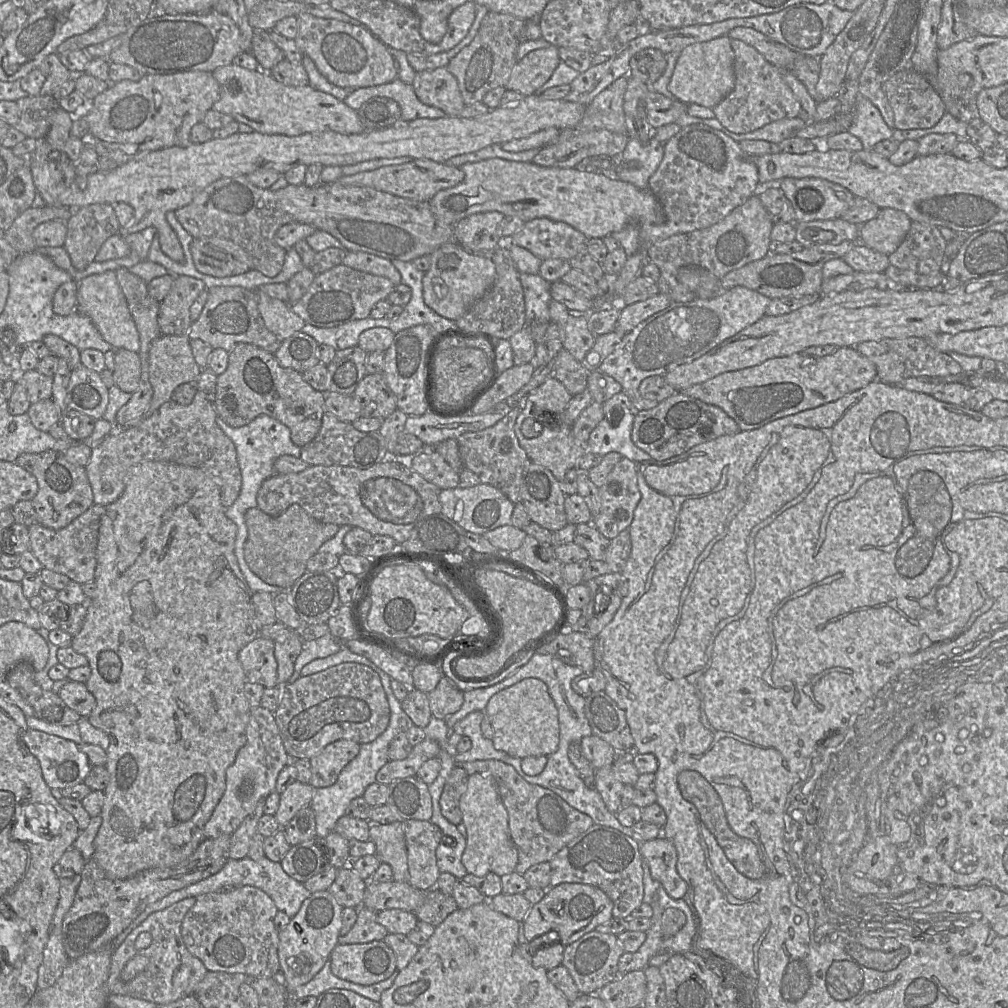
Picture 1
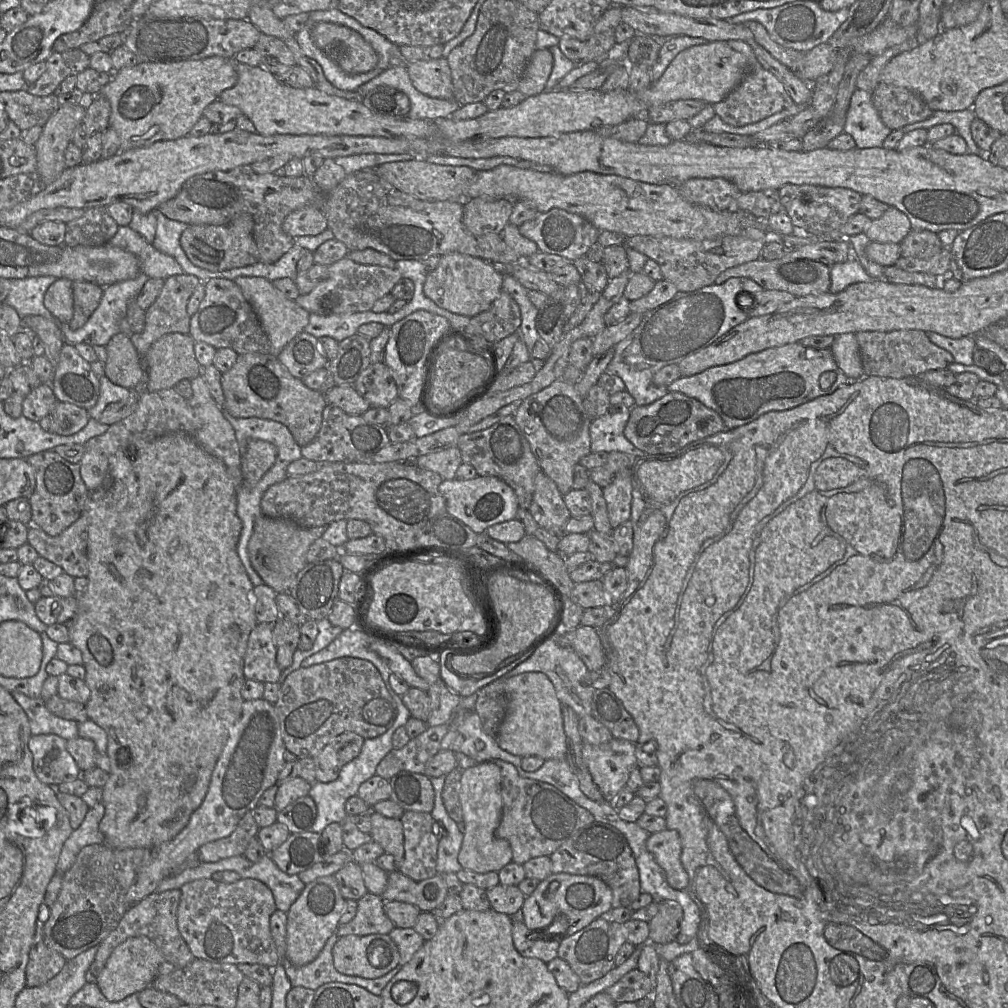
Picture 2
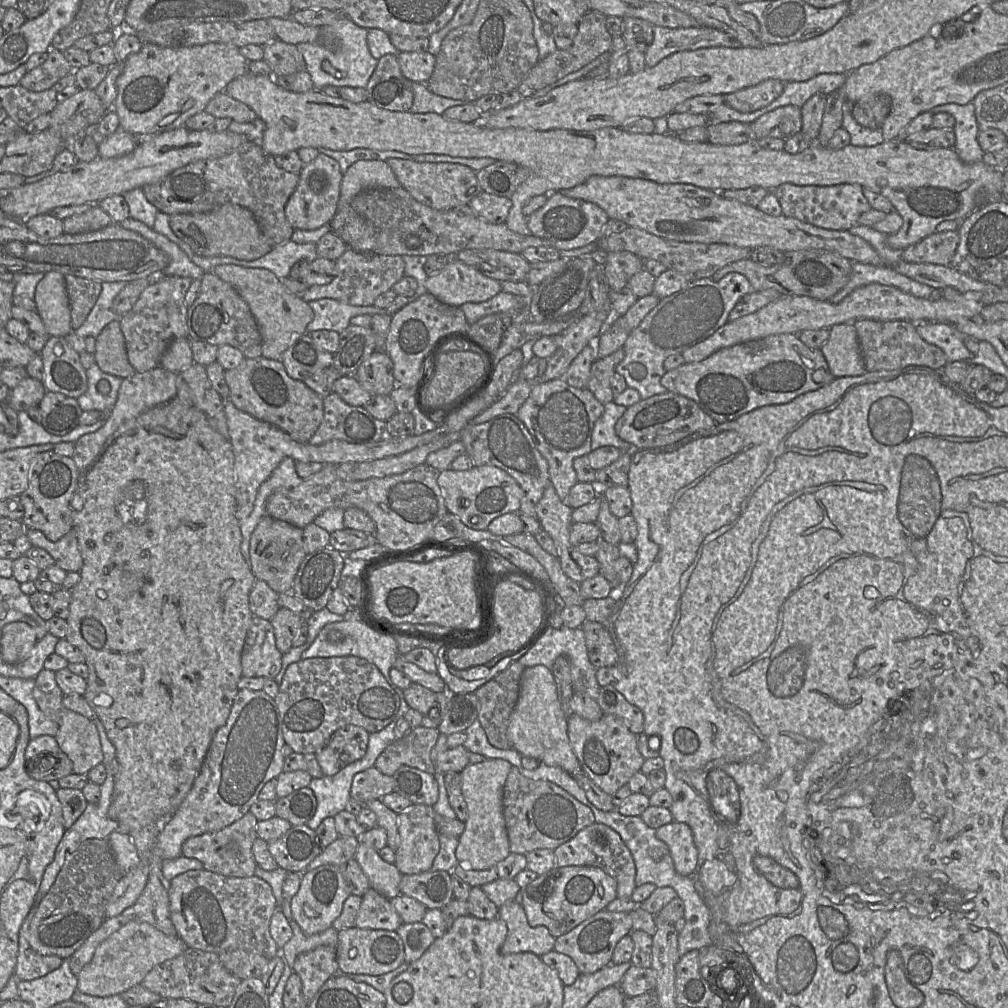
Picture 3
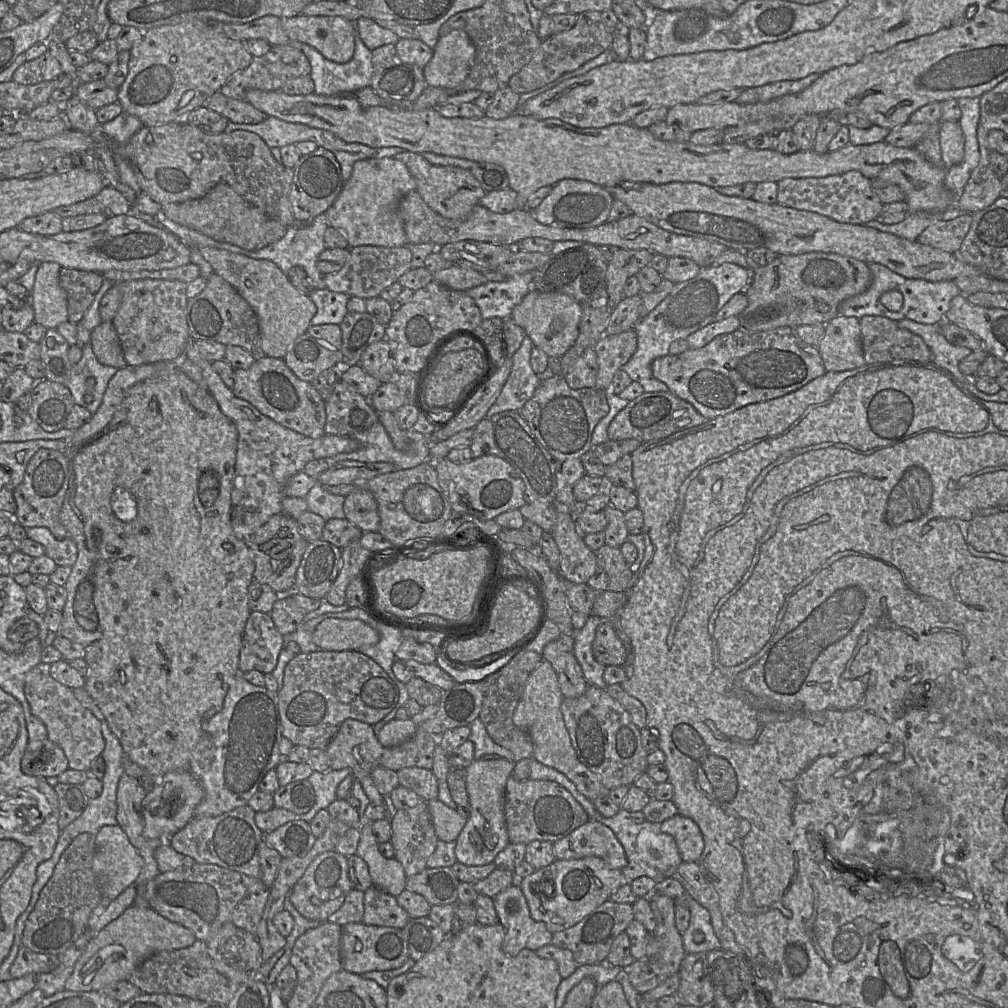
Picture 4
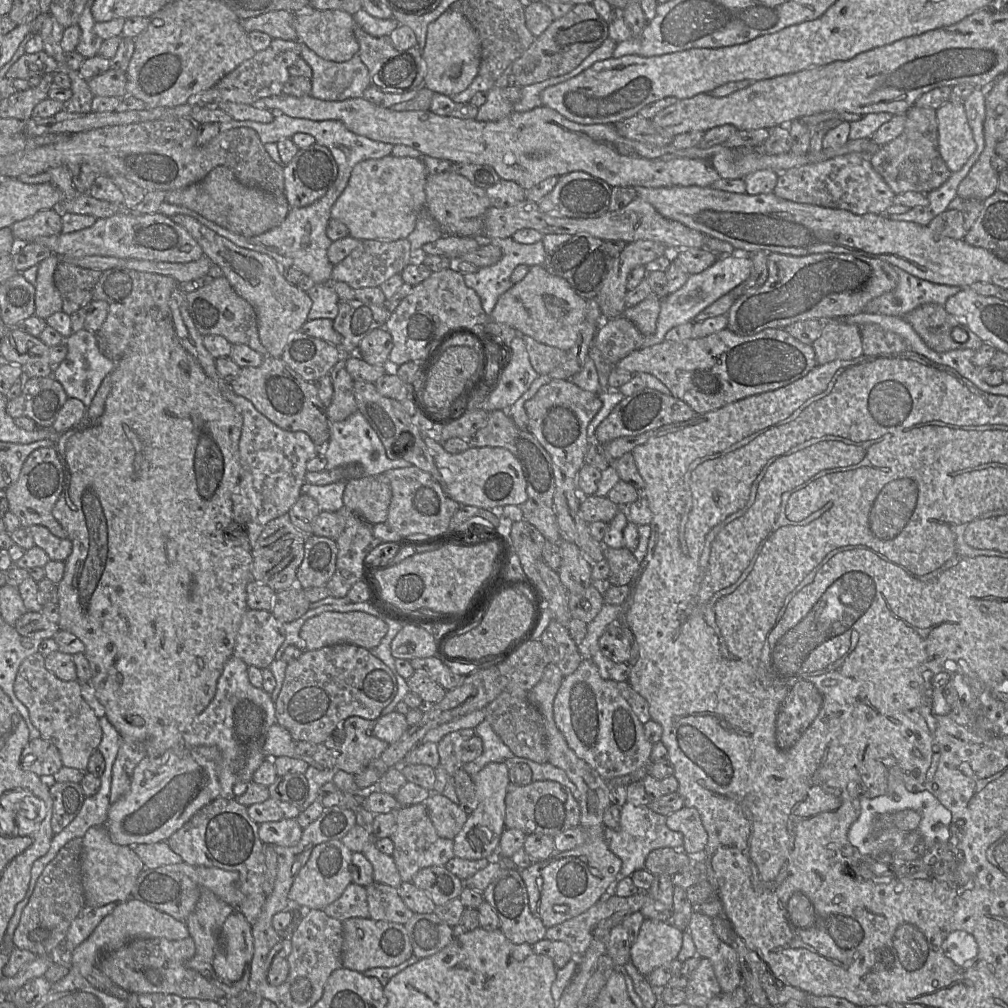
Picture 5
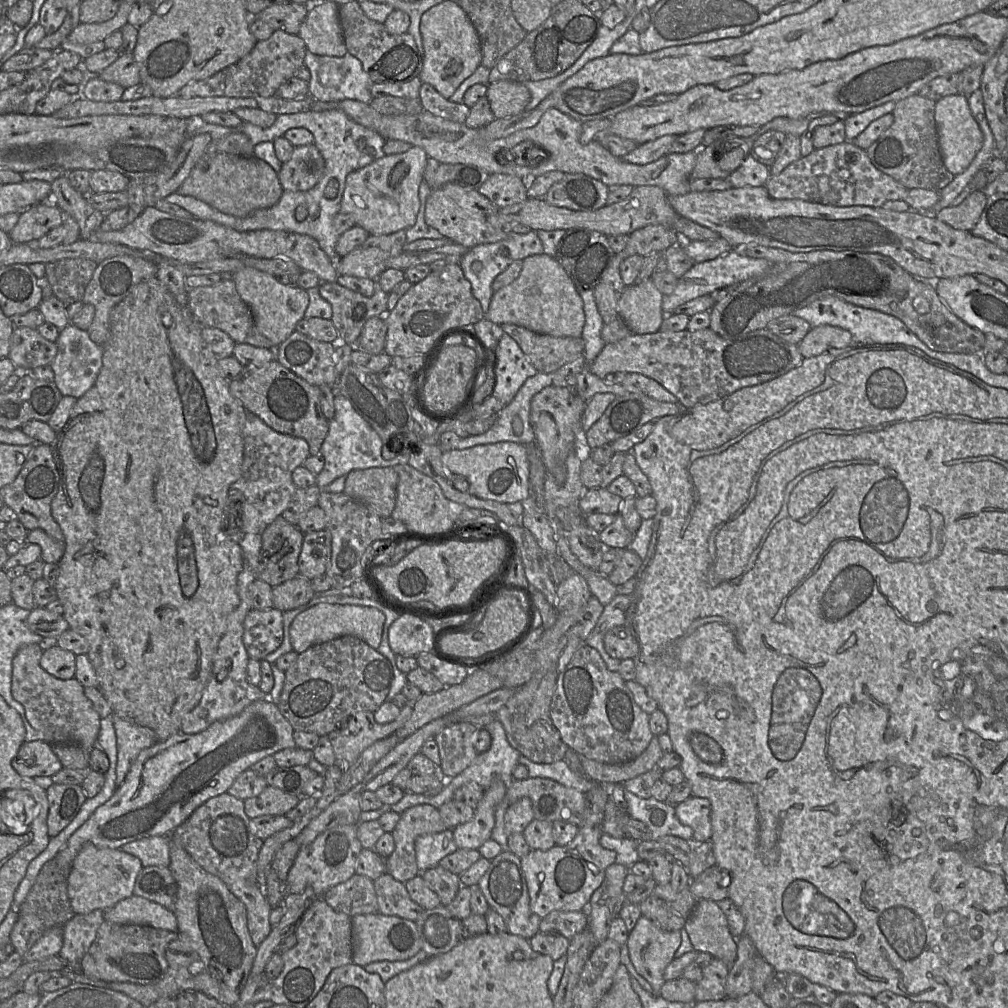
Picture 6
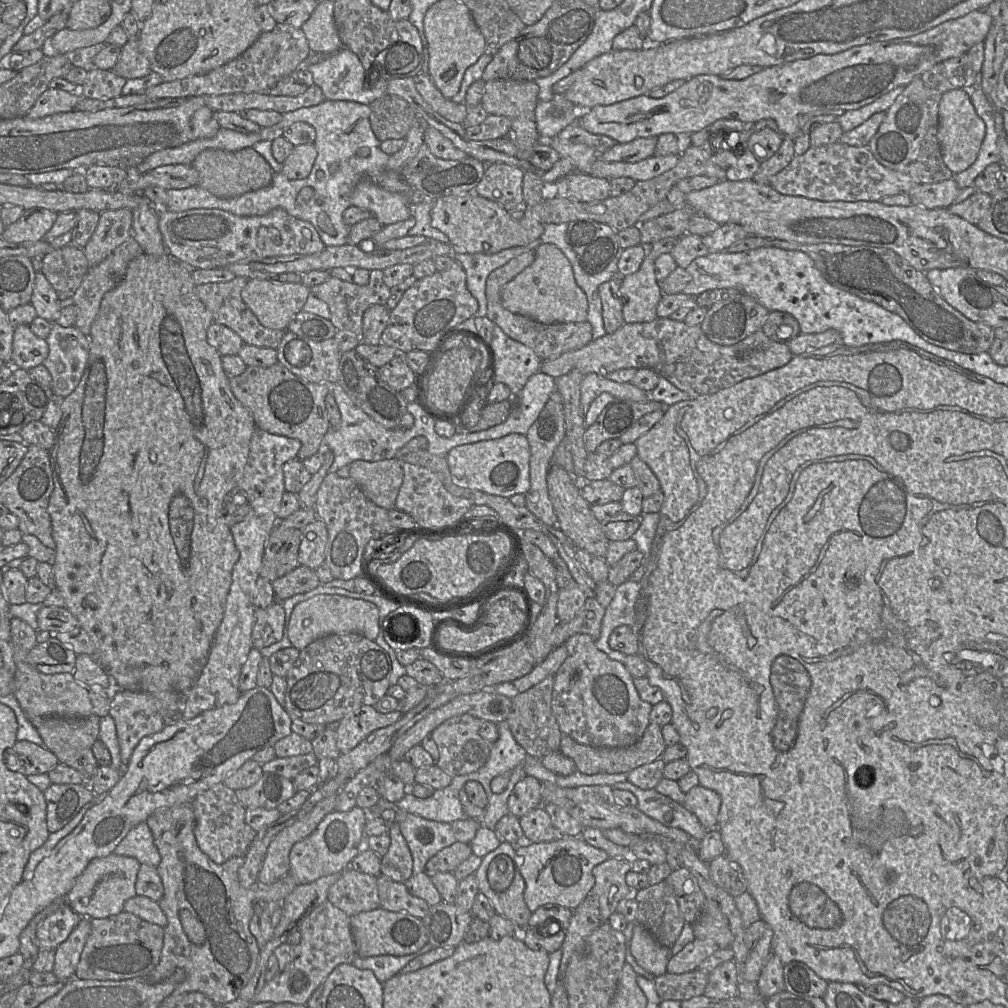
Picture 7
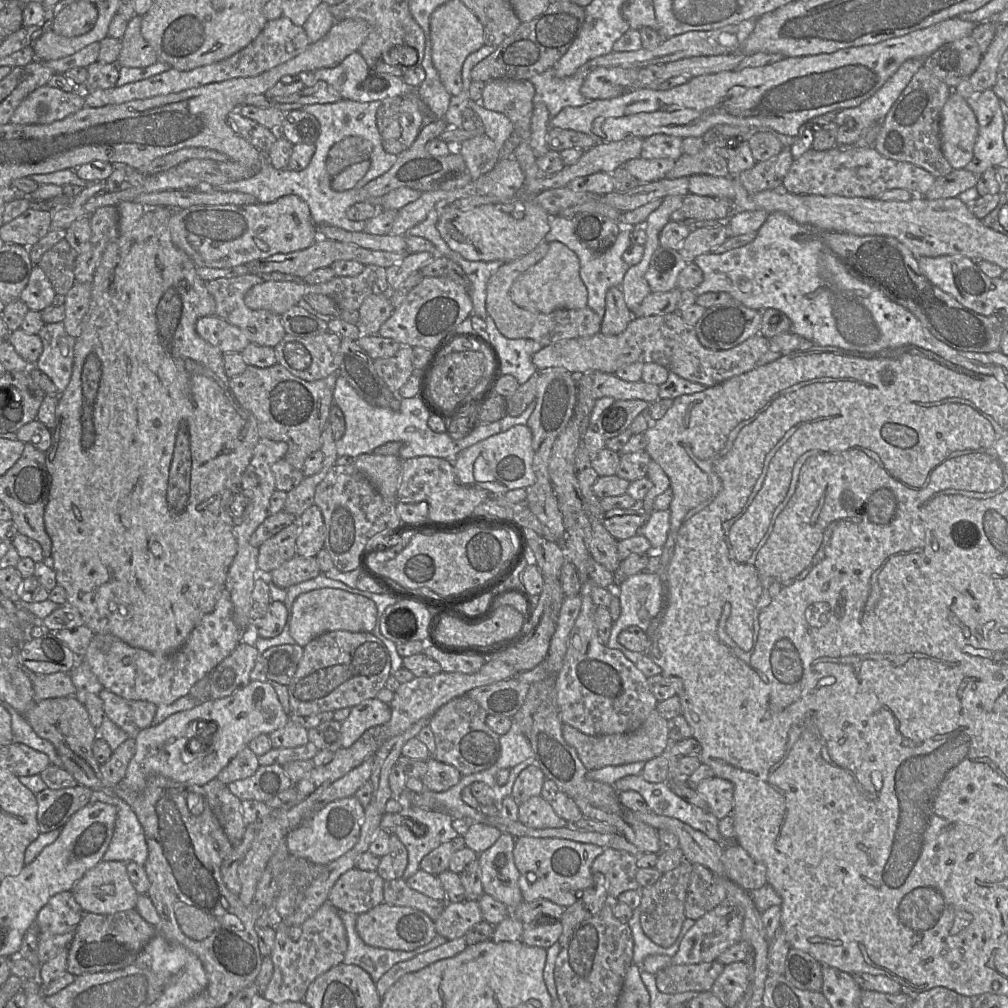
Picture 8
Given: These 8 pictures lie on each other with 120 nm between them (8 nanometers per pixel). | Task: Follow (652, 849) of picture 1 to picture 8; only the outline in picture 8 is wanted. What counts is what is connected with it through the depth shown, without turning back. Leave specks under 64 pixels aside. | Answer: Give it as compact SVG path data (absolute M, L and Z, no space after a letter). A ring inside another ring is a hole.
M714 776L701 781L694 788L706 800L709 812L716 818L720 820L730 815L734 806L733 783Z

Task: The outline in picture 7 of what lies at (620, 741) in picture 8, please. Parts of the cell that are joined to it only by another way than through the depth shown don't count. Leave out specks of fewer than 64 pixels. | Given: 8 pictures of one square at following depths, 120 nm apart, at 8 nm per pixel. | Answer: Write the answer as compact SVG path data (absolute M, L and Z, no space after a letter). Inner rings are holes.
M650 722L642 738L626 748L592 747L579 744L571 737L562 734L560 752L570 758L577 770L586 775L630 773L634 769L659 759L666 749L662 728Z

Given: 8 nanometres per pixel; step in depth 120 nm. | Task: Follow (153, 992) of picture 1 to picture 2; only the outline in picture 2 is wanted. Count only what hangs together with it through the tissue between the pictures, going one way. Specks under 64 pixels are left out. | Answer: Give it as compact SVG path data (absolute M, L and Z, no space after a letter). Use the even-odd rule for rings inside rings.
M180 890L153 892L132 905L125 913L118 926L99 944L87 980L96 982L99 973L105 967L114 949L125 940L135 936L146 936L151 939L163 955L163 962L157 970L157 975L166 975L190 964L196 957L183 939L177 924L177 912L181 899Z

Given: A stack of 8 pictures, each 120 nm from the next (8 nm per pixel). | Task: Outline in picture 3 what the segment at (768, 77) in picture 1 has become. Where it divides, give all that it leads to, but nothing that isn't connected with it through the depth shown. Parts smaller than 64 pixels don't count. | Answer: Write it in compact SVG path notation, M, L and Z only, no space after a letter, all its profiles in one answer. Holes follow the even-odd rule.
M769 79L755 86L724 95L724 103L740 112L753 112L769 105L784 89L780 80Z

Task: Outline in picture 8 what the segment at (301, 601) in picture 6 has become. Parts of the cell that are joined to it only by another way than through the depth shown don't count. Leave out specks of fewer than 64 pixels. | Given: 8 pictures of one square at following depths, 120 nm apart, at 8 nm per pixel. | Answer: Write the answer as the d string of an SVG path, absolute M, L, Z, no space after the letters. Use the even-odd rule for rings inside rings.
M295 555L290 560L274 569L269 575L264 575L276 586L288 587L317 577L321 573L316 557L301 557Z

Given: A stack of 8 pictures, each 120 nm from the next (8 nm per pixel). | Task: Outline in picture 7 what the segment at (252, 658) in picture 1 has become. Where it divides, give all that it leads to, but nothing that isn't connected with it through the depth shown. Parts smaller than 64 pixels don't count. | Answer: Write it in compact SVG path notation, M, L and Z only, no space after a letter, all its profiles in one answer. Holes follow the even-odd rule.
M275 601L265 609L255 610L252 629L253 647L260 650L279 642L283 636L285 611L281 602Z

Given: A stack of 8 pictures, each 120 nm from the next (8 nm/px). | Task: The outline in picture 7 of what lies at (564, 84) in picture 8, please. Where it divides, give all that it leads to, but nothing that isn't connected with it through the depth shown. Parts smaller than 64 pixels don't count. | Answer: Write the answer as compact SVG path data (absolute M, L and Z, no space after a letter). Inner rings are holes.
M554 94L553 99L546 102L538 101L535 113L539 144L546 144L546 140L557 136L589 109L574 105L565 94Z

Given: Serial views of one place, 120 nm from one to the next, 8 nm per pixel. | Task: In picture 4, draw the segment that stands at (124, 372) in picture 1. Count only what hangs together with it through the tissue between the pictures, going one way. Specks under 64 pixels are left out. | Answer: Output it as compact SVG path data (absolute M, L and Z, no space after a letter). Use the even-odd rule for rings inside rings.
M102 321L93 329L90 343L95 356L101 364L113 366L116 369L128 365L112 321Z

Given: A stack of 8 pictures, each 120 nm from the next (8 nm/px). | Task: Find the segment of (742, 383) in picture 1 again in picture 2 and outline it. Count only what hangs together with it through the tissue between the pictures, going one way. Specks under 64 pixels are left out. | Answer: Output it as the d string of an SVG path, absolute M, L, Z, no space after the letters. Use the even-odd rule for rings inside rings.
M799 342L785 344L752 353L729 364L714 366L692 376L681 376L667 386L668 391L681 392L696 398L708 408L719 414L728 429L748 424L770 411L782 411L794 408L826 393L819 385L820 376L824 372L834 371L838 377L838 386L850 382L838 368L830 349L815 349Z

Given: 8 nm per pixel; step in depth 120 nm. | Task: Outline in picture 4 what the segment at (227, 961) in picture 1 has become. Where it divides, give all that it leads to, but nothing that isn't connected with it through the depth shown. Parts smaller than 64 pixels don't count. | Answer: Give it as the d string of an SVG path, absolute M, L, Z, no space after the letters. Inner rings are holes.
M194 863L160 872L146 884L145 898L150 908L168 920L189 928L197 939L206 942L228 922L257 937L269 892L261 879L214 864Z

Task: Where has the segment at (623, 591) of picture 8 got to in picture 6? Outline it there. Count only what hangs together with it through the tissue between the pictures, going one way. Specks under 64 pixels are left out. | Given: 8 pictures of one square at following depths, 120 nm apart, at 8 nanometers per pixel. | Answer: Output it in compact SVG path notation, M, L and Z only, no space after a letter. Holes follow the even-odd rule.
M616 594L615 597L604 606L595 627L590 632L584 644L597 650L606 664L608 670L618 672L621 660L612 658L604 648L603 638L605 634L616 626L625 623L626 611L630 605L630 595Z

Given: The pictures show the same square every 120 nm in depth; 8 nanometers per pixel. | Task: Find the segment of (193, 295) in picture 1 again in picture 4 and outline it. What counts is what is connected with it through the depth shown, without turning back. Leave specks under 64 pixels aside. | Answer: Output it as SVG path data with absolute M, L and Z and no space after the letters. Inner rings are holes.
M139 279L126 280L119 283L122 294L120 307L112 319L128 365L142 365L158 361L176 362L184 356L190 338L186 320L187 284L179 280Z

